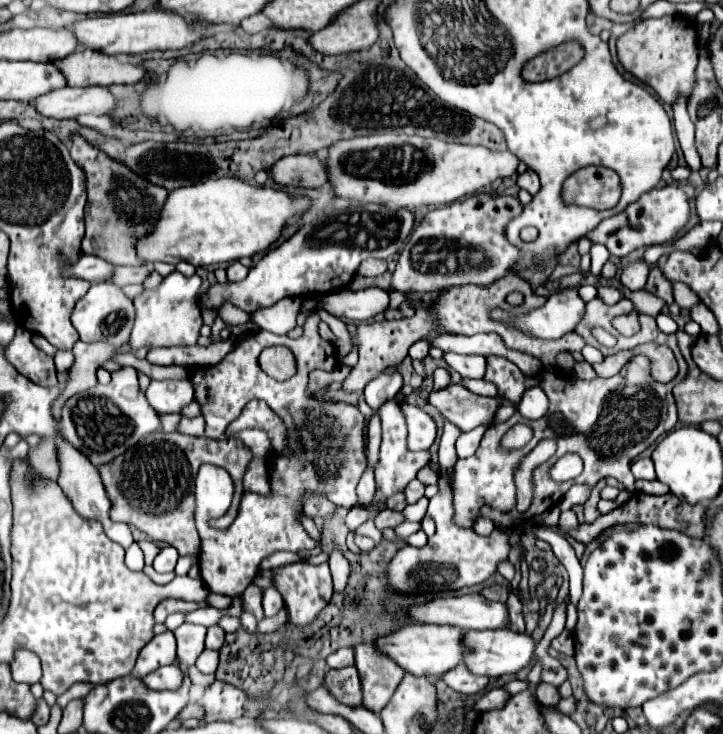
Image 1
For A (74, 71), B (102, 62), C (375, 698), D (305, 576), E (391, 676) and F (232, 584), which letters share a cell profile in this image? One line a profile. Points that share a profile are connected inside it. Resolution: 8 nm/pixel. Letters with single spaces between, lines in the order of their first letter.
A B
C E
D
F

